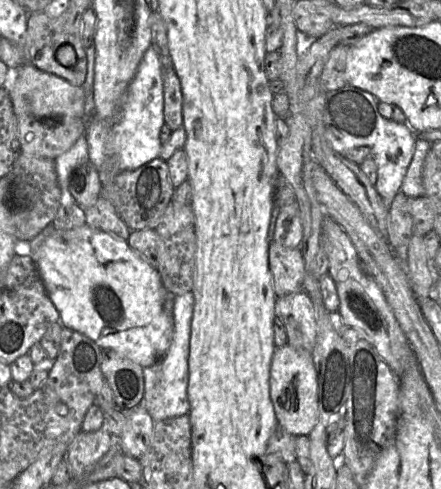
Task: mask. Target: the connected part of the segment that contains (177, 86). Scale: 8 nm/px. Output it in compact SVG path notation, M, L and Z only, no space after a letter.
M161 57L165 124L172 130L183 126L183 95L181 83L176 75L171 58Z

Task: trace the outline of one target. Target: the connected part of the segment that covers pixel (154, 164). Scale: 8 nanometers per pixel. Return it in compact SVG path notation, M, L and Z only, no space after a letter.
M159 157L136 169L118 171L113 181L103 187L103 195L112 203L119 216L132 231L155 229L172 201L174 190L168 166Z

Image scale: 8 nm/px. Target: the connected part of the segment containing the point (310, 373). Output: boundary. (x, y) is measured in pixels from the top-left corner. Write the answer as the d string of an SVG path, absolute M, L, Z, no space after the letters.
M288 343L275 348L269 385L278 425L292 435L308 436L318 419L318 380L312 352L295 348Z

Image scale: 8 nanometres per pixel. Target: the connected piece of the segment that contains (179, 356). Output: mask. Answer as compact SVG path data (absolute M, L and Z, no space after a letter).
M189 291L173 298L174 330L172 341L166 355L144 372L144 397L140 405L149 412L156 422L189 413L190 403L187 388L189 380L189 348L191 322L194 310L194 294Z

